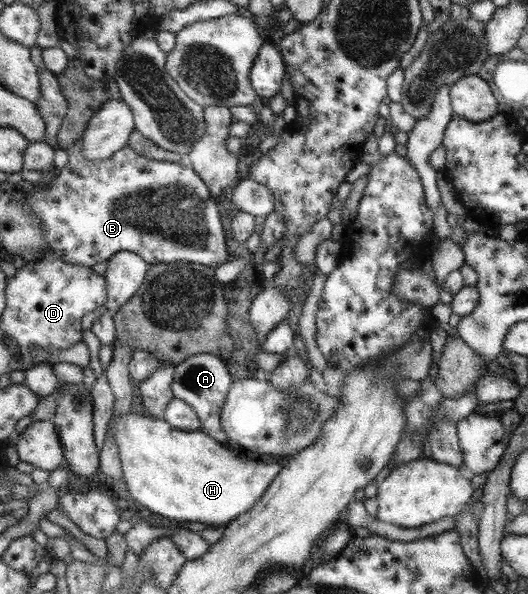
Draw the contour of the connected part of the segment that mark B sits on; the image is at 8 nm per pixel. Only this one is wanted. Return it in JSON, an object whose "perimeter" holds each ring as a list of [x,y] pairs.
{"perimeter":[[[82,139],[67,150],[67,154],[69,161],[50,185],[33,187],[30,193],[21,193],[24,204],[44,226],[46,245],[65,262],[91,267],[108,262],[123,250],[136,252],[151,266],[185,262],[215,269],[232,259],[227,252],[227,238],[217,200],[193,166],[150,159],[129,146],[107,160],[88,162],[82,154]]]}

